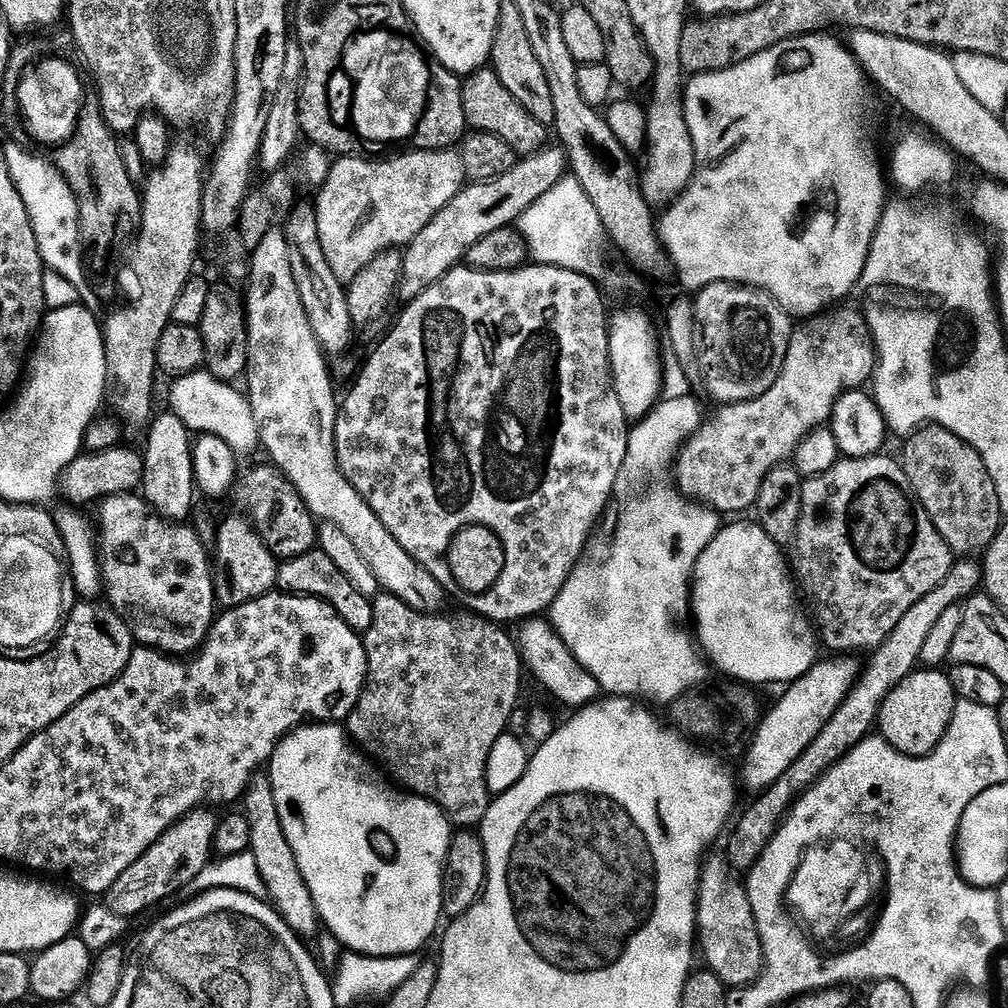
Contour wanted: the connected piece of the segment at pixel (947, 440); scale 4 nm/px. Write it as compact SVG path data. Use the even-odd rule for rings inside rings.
M926 426L907 437L903 444L902 467L912 483L912 491L953 557L976 558L987 552L1000 532L1002 513L998 490L986 470L986 462L968 443L939 426Z

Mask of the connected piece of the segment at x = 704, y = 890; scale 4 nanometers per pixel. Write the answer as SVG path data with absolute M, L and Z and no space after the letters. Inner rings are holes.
M709 855L703 861L700 870L700 887L696 893L696 930L698 933L698 948L704 951L704 960L707 971L718 974L722 982L729 989L746 988L755 983L760 977L760 971L764 964L764 951L762 950L762 938L758 934L758 926L754 922L754 910L750 906L747 887L736 881L737 873L728 863L727 855Z

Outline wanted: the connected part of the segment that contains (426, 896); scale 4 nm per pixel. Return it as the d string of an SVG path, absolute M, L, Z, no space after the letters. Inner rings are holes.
M312 722L307 726L297 728L273 754L270 761L271 768L270 779L274 790L274 802L278 806L278 818L282 818L282 830L286 830L286 838L298 858L302 878L306 878L306 886L314 898L317 910L320 912L323 927L329 928L345 944L345 949L358 952L361 956L407 956L419 953L421 951L419 948L435 934L436 927L439 926L440 920L442 921L444 873L448 854L452 851L454 837L452 821L432 801L425 800L422 796L411 795L389 783L385 773L363 751L353 747L345 729L336 722Z

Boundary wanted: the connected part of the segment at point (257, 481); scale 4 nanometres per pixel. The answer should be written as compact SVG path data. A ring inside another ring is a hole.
M265 465L243 471L235 481L234 494L252 507L252 525L276 559L285 561L313 551L318 540L315 517L283 473L275 465ZM244 484L248 484L248 488L244 488Z

